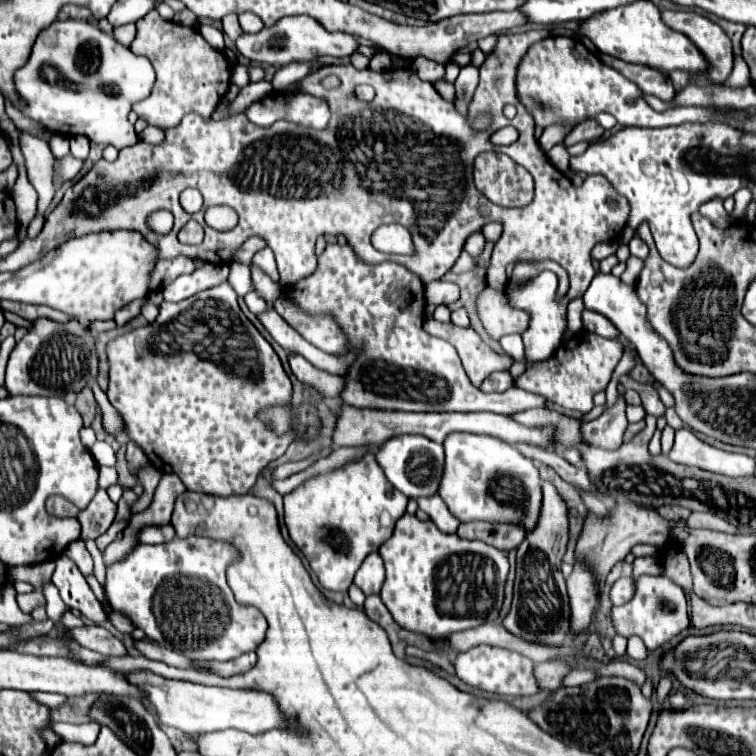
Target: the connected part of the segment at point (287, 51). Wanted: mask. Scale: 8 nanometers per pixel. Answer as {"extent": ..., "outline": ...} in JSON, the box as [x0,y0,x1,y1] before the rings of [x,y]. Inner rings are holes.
{"extent":[237,16,359,66],"outline":[[[287,16],[279,20],[271,28],[263,28],[257,34],[243,34],[237,42],[237,52],[249,58],[251,62],[267,62],[275,66],[283,66],[289,62],[309,62],[317,60],[319,56],[333,56],[333,58],[349,58],[357,52],[359,42],[353,34],[345,32],[327,32],[315,18],[311,16]]]}

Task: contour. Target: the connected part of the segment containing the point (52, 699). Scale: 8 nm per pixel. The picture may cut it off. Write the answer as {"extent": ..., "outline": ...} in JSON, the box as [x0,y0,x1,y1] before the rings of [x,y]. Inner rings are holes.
{"extent":[30,692,66,707],"outline":[[[30,692],[30,695],[38,702],[47,705],[48,707],[59,707],[64,704],[66,697],[63,695],[53,695],[45,692]]]}

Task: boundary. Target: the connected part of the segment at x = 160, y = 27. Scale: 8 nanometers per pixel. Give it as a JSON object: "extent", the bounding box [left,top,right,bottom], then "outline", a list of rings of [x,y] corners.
{"extent":[129,10,231,130],"outline":[[[157,10],[137,22],[137,38],[129,48],[135,54],[147,56],[157,72],[153,92],[143,102],[137,102],[133,106],[139,118],[143,118],[151,126],[157,126],[161,130],[175,128],[181,124],[185,114],[209,118],[229,88],[231,70],[229,60],[223,56],[223,52],[211,48],[199,34],[199,30],[163,20],[161,16],[157,16]]]}

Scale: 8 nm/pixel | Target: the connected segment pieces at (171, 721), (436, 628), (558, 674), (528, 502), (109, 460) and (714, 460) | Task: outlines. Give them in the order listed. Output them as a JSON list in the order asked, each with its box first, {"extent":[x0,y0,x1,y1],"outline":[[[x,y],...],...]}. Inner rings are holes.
[{"extent":[125,670,291,734],"outline":[[[135,670],[125,674],[131,686],[137,686],[143,696],[145,704],[149,704],[161,726],[179,728],[185,734],[207,734],[217,730],[243,730],[249,734],[263,734],[273,728],[287,728],[291,726],[285,718],[281,718],[277,704],[269,694],[255,692],[255,690],[229,690],[229,688],[213,688],[203,684],[193,684],[187,680],[169,680],[149,670]]]},{"extent":[379,514,509,640],"outline":[[[405,514],[393,536],[379,548],[387,578],[381,588],[381,600],[395,622],[407,630],[421,632],[431,640],[453,632],[493,622],[503,604],[503,588],[509,572],[507,552],[501,552],[481,540],[463,540],[457,534],[443,534],[431,520],[421,522]],[[481,560],[481,584],[477,584]]]},{"extent":[535,662,571,690],"outline":[[[543,662],[535,664],[535,678],[541,690],[557,690],[561,686],[561,678],[571,670],[571,666],[563,666],[563,662]]]},{"extent":[437,432,541,530],"outline":[[[453,432],[443,440],[445,448],[445,468],[439,482],[437,494],[447,504],[449,512],[459,522],[471,520],[485,520],[485,522],[517,522],[531,530],[539,518],[541,510],[541,478],[535,464],[529,458],[523,458],[515,446],[493,438],[493,436],[479,436],[469,432]]]},{"extent":[91,442,115,466],"outline":[[[97,442],[93,448],[91,448],[91,454],[97,456],[97,464],[99,466],[115,466],[115,452],[109,444],[105,442]]]},{"extent":[669,428,755,476],"outline":[[[689,428],[675,430],[675,444],[669,452],[669,458],[679,464],[699,466],[727,476],[747,476],[755,474],[755,460],[745,454],[731,454],[719,448],[713,448],[699,440]]]}]

